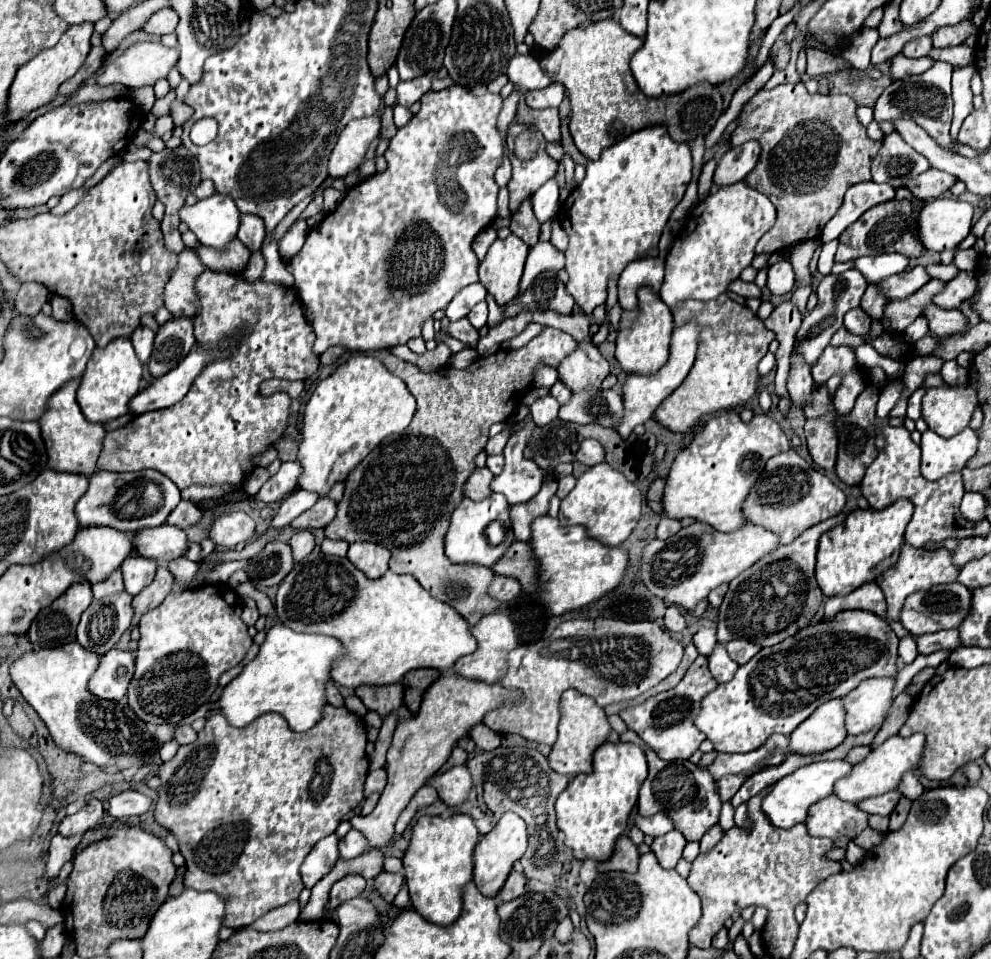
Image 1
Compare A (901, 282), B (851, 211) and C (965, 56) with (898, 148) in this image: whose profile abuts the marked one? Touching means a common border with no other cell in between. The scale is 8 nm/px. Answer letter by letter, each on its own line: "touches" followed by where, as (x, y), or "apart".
A: apart
B: touches (884, 183)
C: apart

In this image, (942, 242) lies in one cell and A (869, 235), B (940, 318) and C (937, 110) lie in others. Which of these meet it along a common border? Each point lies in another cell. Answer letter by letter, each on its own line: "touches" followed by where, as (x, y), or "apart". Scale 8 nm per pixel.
A: touches (922, 242)
B: apart
C: apart

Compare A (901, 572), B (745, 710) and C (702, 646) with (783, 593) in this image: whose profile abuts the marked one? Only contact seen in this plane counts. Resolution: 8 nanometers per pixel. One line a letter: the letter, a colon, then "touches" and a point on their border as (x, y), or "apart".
A: apart
B: touches (796, 633)
C: touches (715, 633)

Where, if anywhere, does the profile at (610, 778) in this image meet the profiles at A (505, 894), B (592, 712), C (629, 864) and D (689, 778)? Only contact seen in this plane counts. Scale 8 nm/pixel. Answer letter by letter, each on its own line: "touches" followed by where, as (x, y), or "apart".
A: apart
B: touches (592, 762)
C: touches (612, 849)
D: touches (646, 762)

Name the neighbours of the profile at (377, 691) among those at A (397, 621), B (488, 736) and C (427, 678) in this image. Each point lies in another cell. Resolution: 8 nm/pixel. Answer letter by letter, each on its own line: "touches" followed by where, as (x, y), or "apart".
A: touches (377, 684)
B: apart
C: touches (403, 691)

